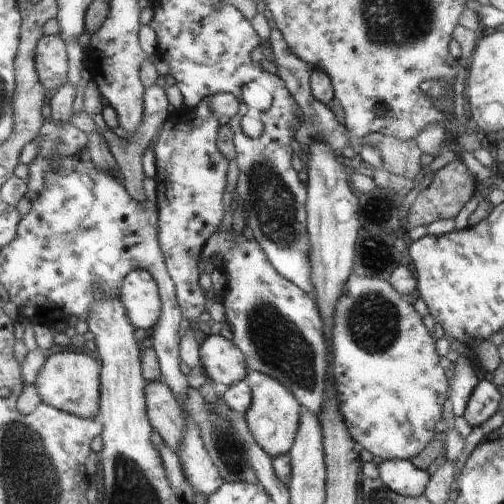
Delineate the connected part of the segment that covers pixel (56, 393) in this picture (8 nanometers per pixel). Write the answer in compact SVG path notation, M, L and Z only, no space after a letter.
M59 352L52 354L45 363L37 378L36 384L49 405L63 411L86 418L97 418L101 414L102 373L100 360L84 352Z

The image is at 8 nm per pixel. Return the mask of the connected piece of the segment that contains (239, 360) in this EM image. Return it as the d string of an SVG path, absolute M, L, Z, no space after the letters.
M228 331L211 335L203 342L201 361L210 379L229 387L246 379L250 371L244 353L234 344Z

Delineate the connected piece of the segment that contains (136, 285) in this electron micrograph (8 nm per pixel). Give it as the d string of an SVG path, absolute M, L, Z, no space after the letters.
M144 269L132 271L122 287L122 300L130 308L130 318L138 328L149 333L154 330L162 318L164 302L162 302L161 285L153 273Z

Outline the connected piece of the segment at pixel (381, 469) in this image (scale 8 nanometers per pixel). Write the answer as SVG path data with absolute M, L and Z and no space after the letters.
M411 459L382 461L378 466L379 479L390 489L405 497L422 496L432 478Z

